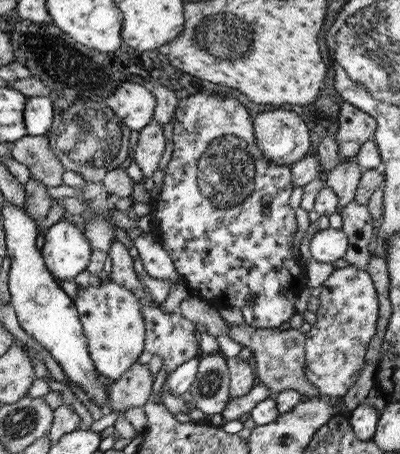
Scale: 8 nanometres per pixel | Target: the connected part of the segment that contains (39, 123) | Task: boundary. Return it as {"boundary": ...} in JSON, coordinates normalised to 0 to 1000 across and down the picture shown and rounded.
{"boundary":[[[120,211],[68,214],[58,242],[63,291],[78,300],[105,300],[130,275],[135,236]]]}

